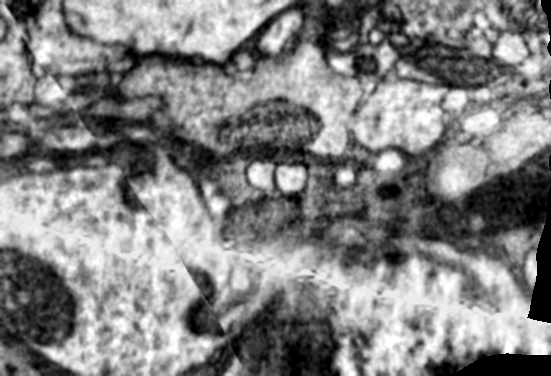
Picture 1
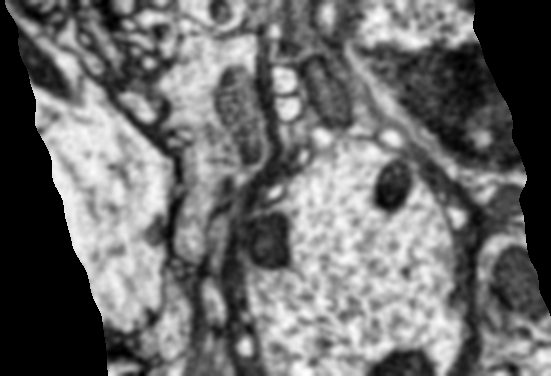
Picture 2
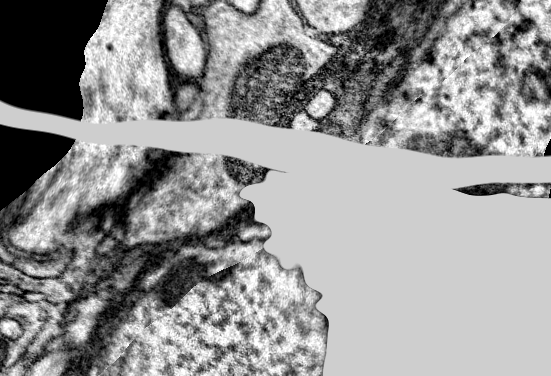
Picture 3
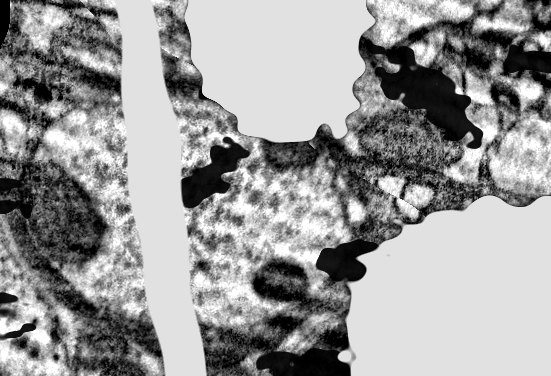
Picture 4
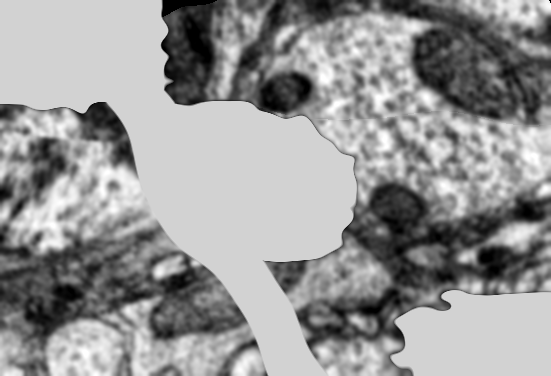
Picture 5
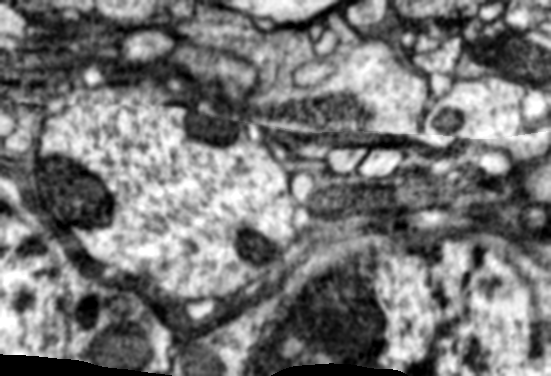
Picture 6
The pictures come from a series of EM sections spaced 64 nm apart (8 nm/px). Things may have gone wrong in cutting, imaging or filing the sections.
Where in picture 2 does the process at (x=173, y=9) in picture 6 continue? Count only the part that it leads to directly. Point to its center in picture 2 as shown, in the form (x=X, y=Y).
(x=179, y=269)

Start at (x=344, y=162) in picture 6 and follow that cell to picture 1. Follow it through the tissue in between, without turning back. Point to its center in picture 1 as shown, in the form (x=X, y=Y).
(x=260, y=175)

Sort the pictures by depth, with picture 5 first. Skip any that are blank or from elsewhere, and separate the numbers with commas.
5, 3, 4, 1, 2, 6

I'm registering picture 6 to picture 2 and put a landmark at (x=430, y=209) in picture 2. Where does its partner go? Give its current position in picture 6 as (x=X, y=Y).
(x=220, y=280)

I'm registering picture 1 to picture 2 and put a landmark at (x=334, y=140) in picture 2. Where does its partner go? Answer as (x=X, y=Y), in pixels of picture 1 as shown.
(x=218, y=220)

